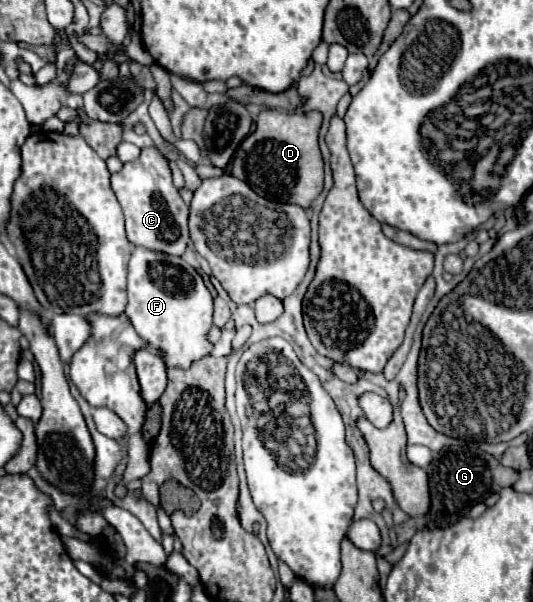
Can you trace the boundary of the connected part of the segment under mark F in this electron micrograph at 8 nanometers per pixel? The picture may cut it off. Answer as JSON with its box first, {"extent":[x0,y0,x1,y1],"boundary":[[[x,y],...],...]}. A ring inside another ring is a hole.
{"extent":[125,247,213,369],"boundary":[[[135,247],[129,261],[127,293],[129,303],[125,315],[153,351],[165,351],[167,365],[187,369],[193,361],[209,355],[213,345],[207,341],[207,333],[213,327],[213,297],[201,275],[187,261],[161,251]]]}

